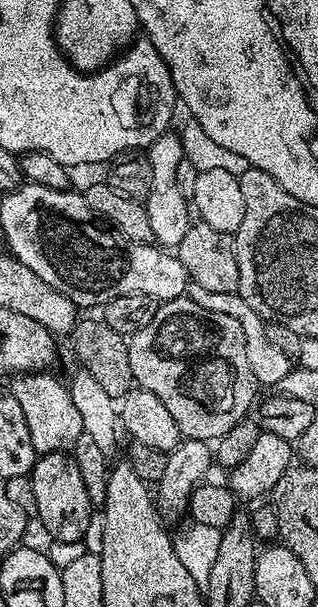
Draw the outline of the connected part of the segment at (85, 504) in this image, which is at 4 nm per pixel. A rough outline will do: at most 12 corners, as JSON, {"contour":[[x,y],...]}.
{"contour":[[69,452],[28,475],[36,519],[61,544],[89,532],[95,506]]}

